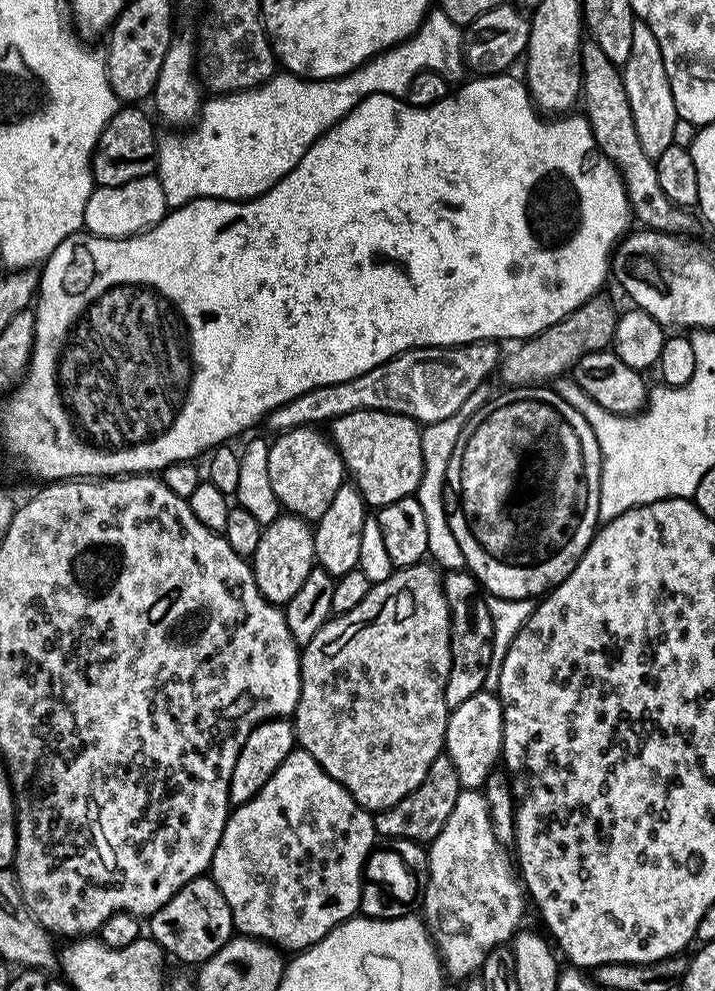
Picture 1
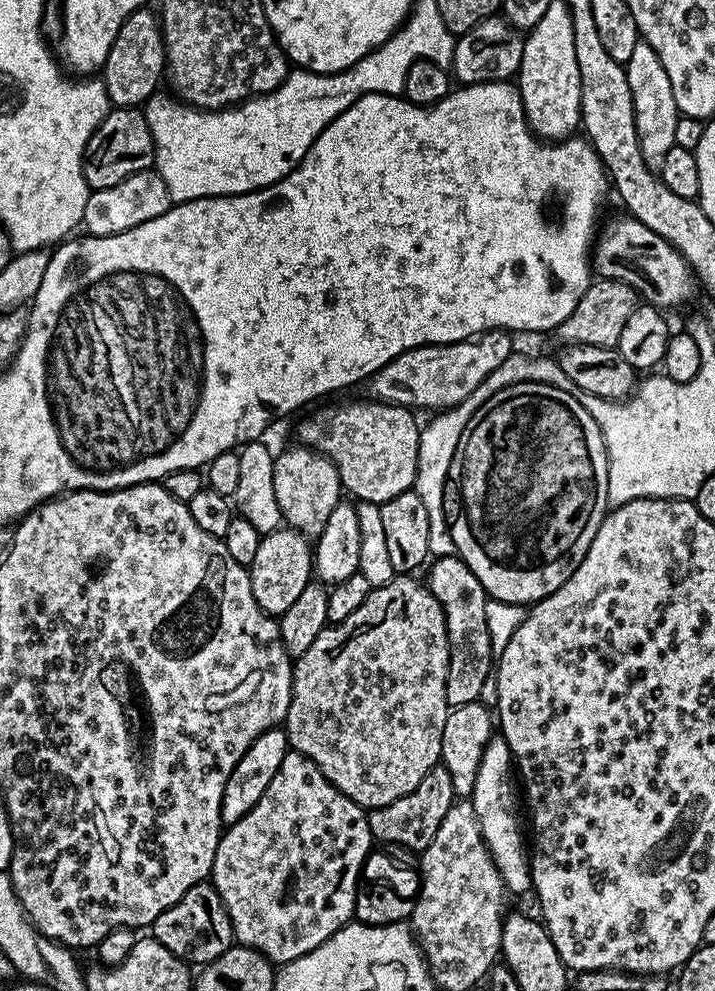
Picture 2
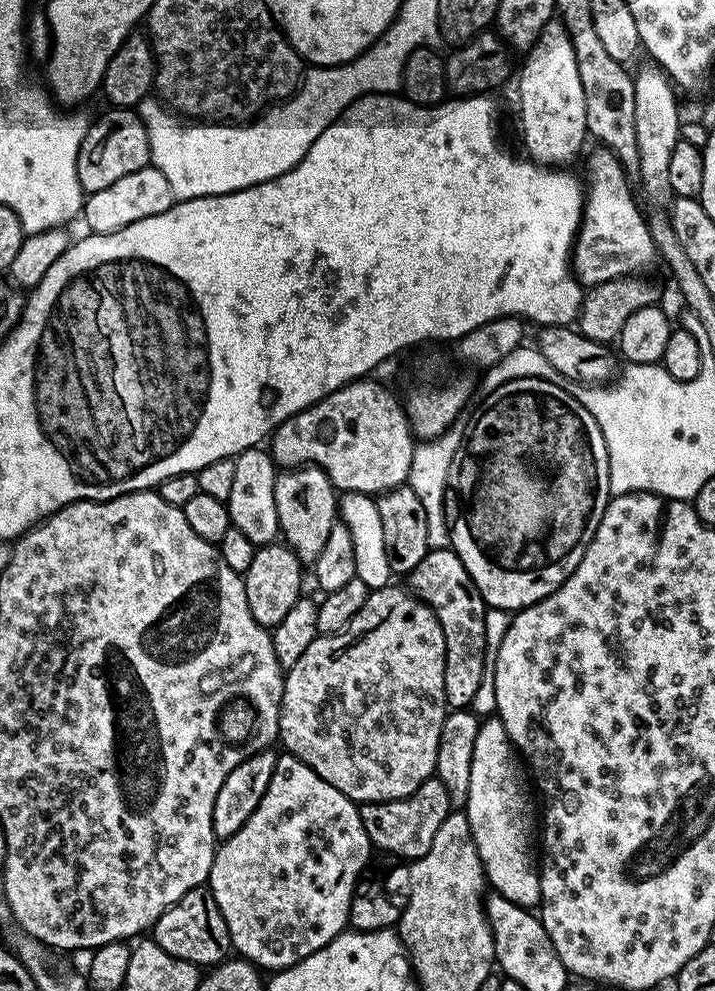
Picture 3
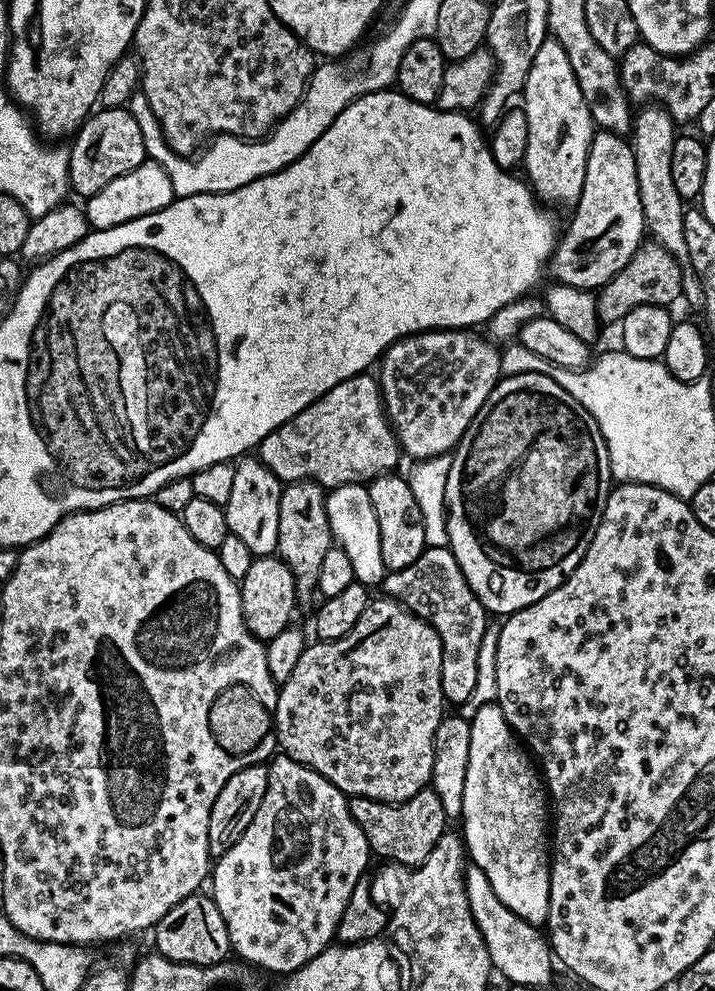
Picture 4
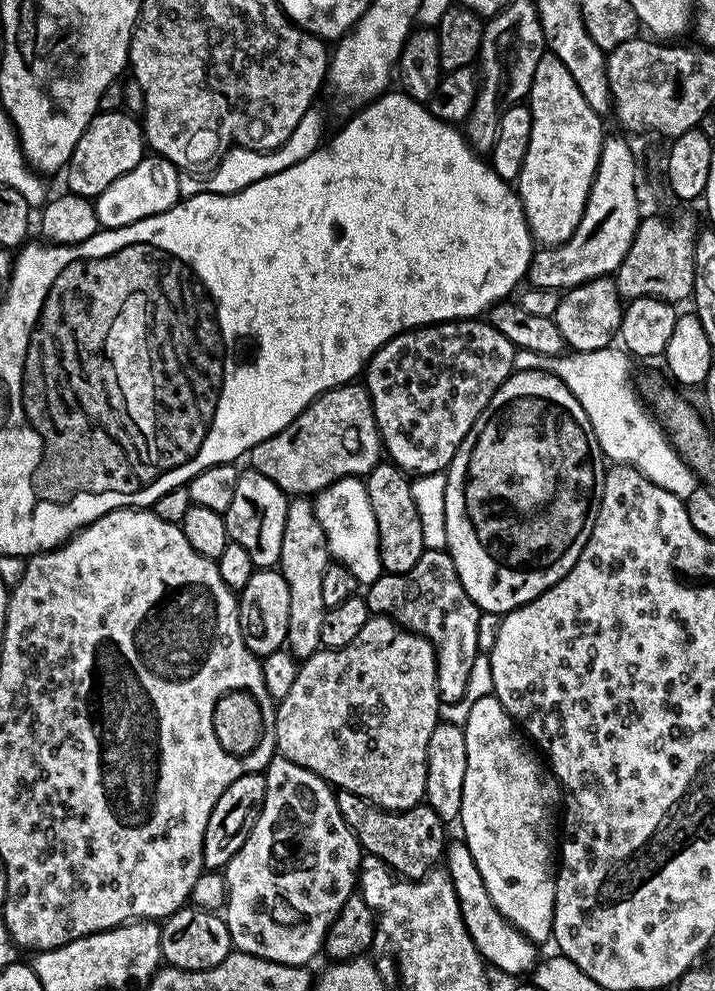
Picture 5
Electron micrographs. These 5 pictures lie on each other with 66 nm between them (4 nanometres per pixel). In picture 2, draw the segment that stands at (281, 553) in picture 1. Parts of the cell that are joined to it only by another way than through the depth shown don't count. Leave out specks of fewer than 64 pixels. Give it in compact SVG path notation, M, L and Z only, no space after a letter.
M281 526L274 532L261 535L258 554L254 554L254 562L248 568L248 577L250 578L250 590L254 594L254 602L258 602L263 612L277 618L283 616L284 612L290 610L290 606L298 599L298 594L306 590L313 576L314 548L309 537L287 526Z

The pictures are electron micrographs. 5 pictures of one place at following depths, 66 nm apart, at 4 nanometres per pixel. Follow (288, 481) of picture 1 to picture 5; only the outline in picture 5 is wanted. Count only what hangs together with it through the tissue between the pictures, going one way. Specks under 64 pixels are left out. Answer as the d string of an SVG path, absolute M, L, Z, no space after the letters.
M307 496L289 499L286 530L282 530L282 554L278 570L282 578L286 578L286 586L290 588L290 626L286 648L300 662L308 660L321 649L325 609L322 602L322 577L326 574L329 563L326 534L322 534L322 524L316 517L315 503Z

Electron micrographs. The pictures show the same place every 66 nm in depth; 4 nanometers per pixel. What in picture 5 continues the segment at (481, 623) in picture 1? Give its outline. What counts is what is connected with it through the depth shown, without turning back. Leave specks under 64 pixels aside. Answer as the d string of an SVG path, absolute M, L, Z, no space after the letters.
M426 550L420 555L418 562L414 562L414 566L410 570L382 574L372 584L367 585L366 599L369 613L388 616L400 627L407 628L410 632L416 632L432 643L432 648L436 652L436 677L438 678L440 703L458 703L466 694L474 660L481 651L480 619L482 619L482 613L470 598L470 594L466 594L466 590L458 578L458 570L447 551Z

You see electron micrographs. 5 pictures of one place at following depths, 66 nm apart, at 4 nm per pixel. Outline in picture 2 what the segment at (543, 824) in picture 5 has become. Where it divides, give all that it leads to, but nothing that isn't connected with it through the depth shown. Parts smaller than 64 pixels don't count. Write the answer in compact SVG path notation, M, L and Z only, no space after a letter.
M493 738L482 754L482 766L478 766L478 779L474 781L474 790L470 799L480 823L482 836L492 855L492 861L498 866L500 877L504 879L505 889L509 893L524 891L527 893L532 886L532 865L529 853L526 851L526 832L524 836L523 830L520 829L520 816L516 813L516 788L518 792L518 784L512 781L512 772L514 776L514 761L510 746L503 738Z

